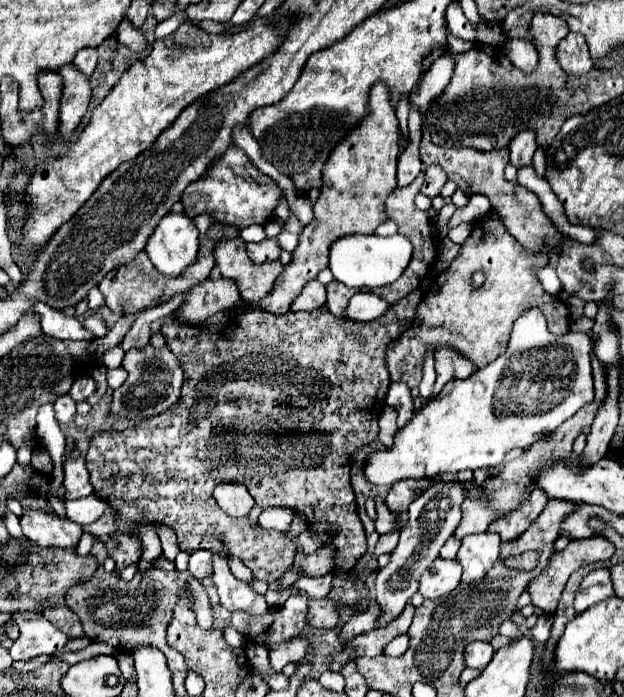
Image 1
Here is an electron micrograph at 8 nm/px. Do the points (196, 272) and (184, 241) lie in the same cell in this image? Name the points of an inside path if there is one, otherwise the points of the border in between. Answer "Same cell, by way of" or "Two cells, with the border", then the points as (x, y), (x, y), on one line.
Two cells, with the border (145, 250), (151, 263), (163, 275), (180, 275), (191, 263), (195, 262), (200, 247), (199, 230), (193, 218)

